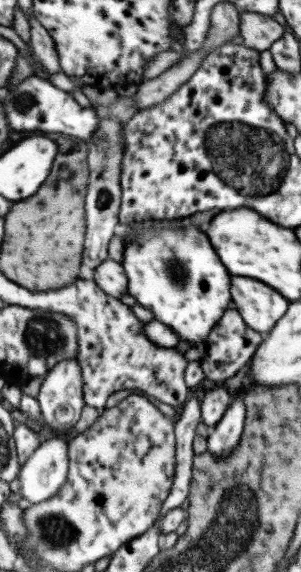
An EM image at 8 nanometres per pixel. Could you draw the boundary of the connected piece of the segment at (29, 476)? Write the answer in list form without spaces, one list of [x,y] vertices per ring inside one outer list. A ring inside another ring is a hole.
[[[44,438],[33,454],[19,468],[21,500],[31,504],[47,501],[58,494],[68,472],[68,444],[59,439]]]

